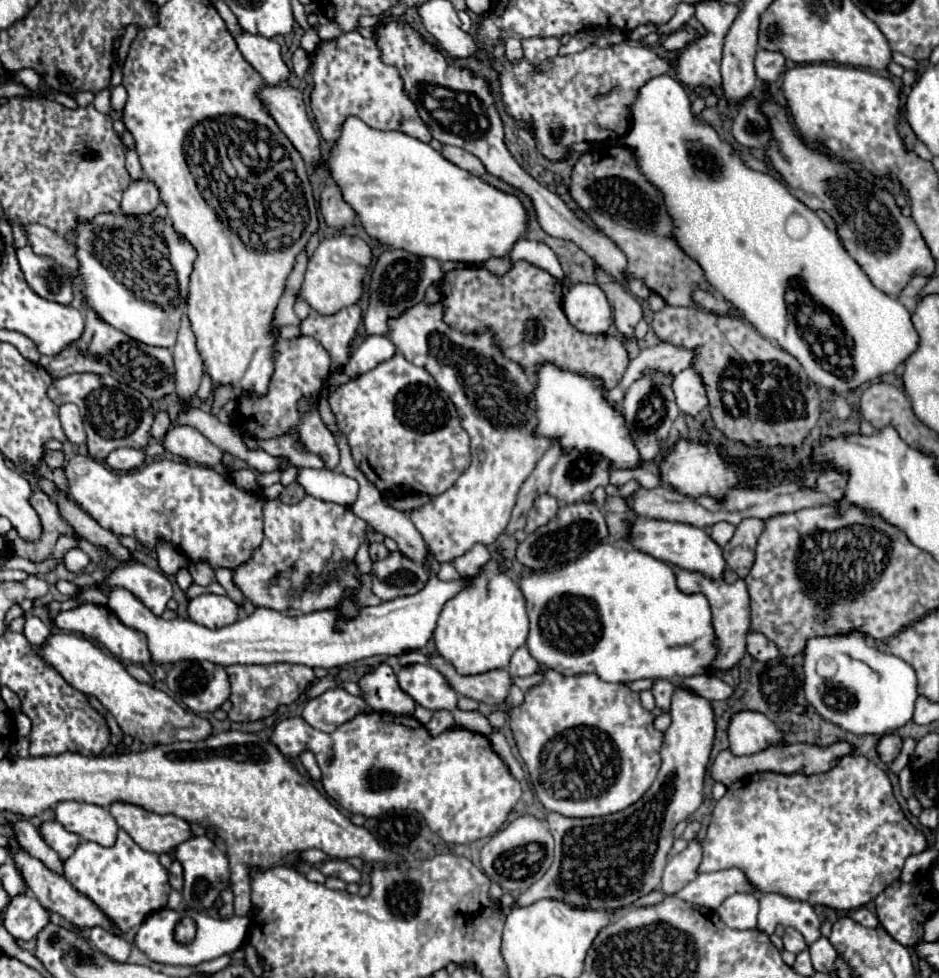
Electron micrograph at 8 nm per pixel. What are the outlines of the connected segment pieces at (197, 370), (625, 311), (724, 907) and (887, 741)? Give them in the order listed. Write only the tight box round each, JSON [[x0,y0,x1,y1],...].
[[172,316,202,402],[596,268,642,340],[716,894,758,930],[878,734,902,762]]

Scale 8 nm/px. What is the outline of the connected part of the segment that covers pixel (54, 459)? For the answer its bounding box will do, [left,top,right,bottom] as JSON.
[44,450,64,468]

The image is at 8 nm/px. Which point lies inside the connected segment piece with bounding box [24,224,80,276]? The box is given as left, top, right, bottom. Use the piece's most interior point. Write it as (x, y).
(45, 242)

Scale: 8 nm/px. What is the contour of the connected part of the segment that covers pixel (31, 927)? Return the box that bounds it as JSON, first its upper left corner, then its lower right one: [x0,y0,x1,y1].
[4,894,50,940]

